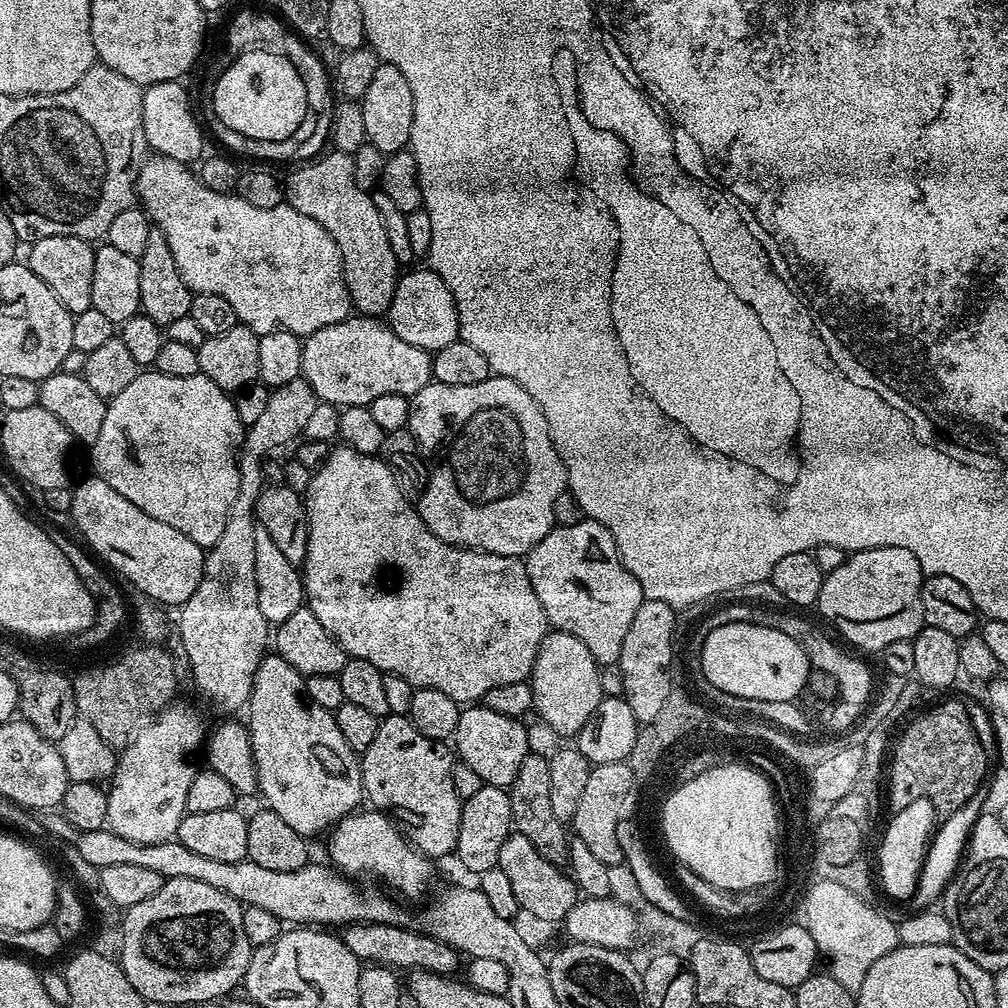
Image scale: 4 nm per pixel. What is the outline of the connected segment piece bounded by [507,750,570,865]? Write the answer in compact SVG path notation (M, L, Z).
M536 750L529 751L526 758L522 758L522 766L518 766L518 778L507 789L512 811L512 826L515 831L530 838L534 850L546 858L546 862L563 865L568 859L569 829L565 821L554 818L554 809L550 803L550 766L548 756L539 756Z

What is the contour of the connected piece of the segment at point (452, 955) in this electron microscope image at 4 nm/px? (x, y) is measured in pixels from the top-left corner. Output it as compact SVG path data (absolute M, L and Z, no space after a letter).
M349 924L343 929L342 939L346 950L354 954L362 962L380 964L383 968L401 970L419 970L433 972L439 976L452 976L461 971L462 956L446 942L436 940L423 930L408 928L398 924Z

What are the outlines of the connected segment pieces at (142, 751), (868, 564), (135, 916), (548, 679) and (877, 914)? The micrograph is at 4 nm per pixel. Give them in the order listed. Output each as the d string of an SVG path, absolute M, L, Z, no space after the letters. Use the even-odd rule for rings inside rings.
M169 706L151 722L145 723L119 753L116 771L113 772L110 787L107 789L107 827L111 832L139 844L157 844L173 839L188 812L186 790L190 790L190 782L194 782L194 774L198 770L196 756L198 760L198 753L205 740L206 727L204 728L203 722L188 708Z
M882 546L853 552L838 570L825 575L815 607L849 640L853 649L865 648L879 654L890 642L911 640L925 627L920 597L924 578L918 558L910 550Z
M174 878L165 880L163 886L154 894L154 898L146 898L146 902L138 902L123 913L122 948L118 963L130 978L130 986L138 990L138 994L148 1003L200 1004L207 1006L211 1000L227 997L244 983L246 966L250 966L253 945L246 938L242 926L244 908L230 894L222 890L214 890L214 886L206 886L206 882L198 882L194 878Z
M550 630L542 638L530 677L535 715L540 715L558 735L575 737L582 726L586 726L590 714L594 714L604 696L600 670L601 665L597 664L590 650L586 650L585 644L579 638L574 638L574 634Z
M821 880L815 881L814 886L807 889L806 902L802 909L804 925L814 938L817 953L828 962L827 971L829 975L842 982L842 986L853 992L859 991L862 982L865 981L866 974L869 973L870 966L882 958L882 955L888 954L890 950L899 947L899 927L880 911L874 908L869 901L864 901L854 895L848 888L835 881Z

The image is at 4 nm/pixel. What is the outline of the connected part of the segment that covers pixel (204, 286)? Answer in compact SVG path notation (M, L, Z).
M158 155L145 159L140 168L140 173L136 179L136 195L144 211L148 213L148 219L152 221L155 227L162 230L162 234L174 254L174 262L193 293L222 294L222 298L226 298L226 302L230 302L230 306L234 306L237 321L245 324L250 330L254 330L257 336L261 337L268 332L275 332L276 329L281 328L303 338L322 330L326 326L334 326L353 315L352 299L348 297L348 287L344 284L344 263L340 260L340 251L334 242L334 238L330 238L330 234L326 234L326 230L322 230L322 226L318 226L318 222L314 222L314 218L306 218L306 214L298 214L298 210L291 208L287 202L273 208L250 206L250 202L246 202L238 195L215 192L207 188L200 180L199 175L189 165L178 162L174 158Z

